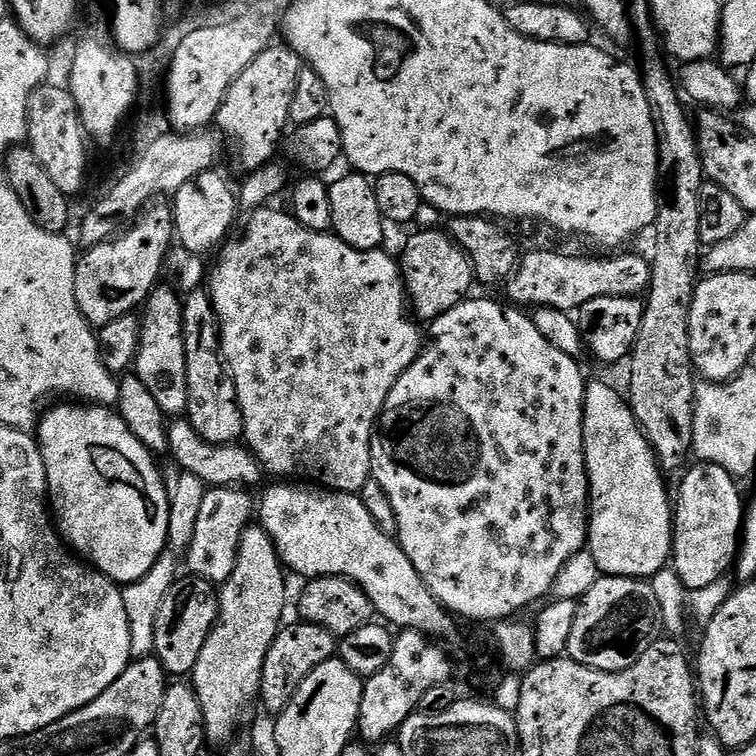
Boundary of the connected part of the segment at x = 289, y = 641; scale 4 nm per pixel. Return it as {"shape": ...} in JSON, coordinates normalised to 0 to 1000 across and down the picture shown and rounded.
{"shape":[[[390,824],[384,829],[382,827],[374,829],[361,847],[345,889],[344,931],[345,934],[348,931],[360,947],[376,942],[393,915],[394,907],[427,874],[440,872],[447,860],[447,847],[439,836],[418,825]]]}

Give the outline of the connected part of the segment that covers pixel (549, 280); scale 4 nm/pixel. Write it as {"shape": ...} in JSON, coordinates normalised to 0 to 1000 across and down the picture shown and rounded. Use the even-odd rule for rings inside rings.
{"shape":[[[706,331],[689,340],[687,351],[667,381],[679,403],[697,407],[724,406],[755,414],[796,392],[851,390],[861,377],[861,345],[847,336],[823,336],[815,341],[765,341],[728,331]]]}

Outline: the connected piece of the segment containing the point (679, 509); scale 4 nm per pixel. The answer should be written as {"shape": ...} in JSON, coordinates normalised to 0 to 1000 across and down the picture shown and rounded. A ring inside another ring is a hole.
{"shape":[[[925,610],[909,624],[894,651],[890,684],[889,751],[911,782],[939,775],[959,761],[972,739],[983,700],[984,659],[980,659],[972,631],[943,612]]]}

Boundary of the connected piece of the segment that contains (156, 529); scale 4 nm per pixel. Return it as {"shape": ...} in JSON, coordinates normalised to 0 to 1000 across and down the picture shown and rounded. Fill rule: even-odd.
{"shape":[[[98,532],[85,533],[90,534],[77,537],[66,544],[62,541],[60,548],[54,552],[54,557],[48,569],[53,599],[57,602],[58,615],[61,616],[66,672],[71,679],[71,688],[77,694],[77,702],[81,710],[83,710],[83,713],[89,716],[120,750],[126,751],[128,757],[136,757],[144,767],[152,767],[153,771],[160,775],[180,772],[189,766],[190,762],[198,759],[200,751],[210,743],[213,735],[216,735],[220,726],[224,724],[229,663],[225,661],[221,667],[217,667],[217,652],[224,649],[225,646],[212,646],[212,635],[206,635],[206,624],[201,624],[201,612],[208,610],[205,599],[176,574],[175,567],[171,565],[161,548],[142,536],[102,534]]]}

